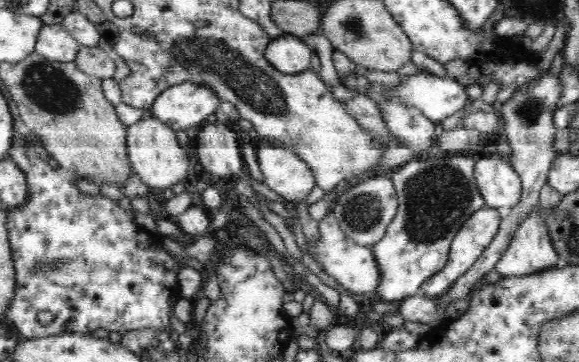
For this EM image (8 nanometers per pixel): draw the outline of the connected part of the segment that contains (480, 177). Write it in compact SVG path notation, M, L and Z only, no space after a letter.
M502 154L476 158L474 177L488 208L513 209L522 195L522 180Z

